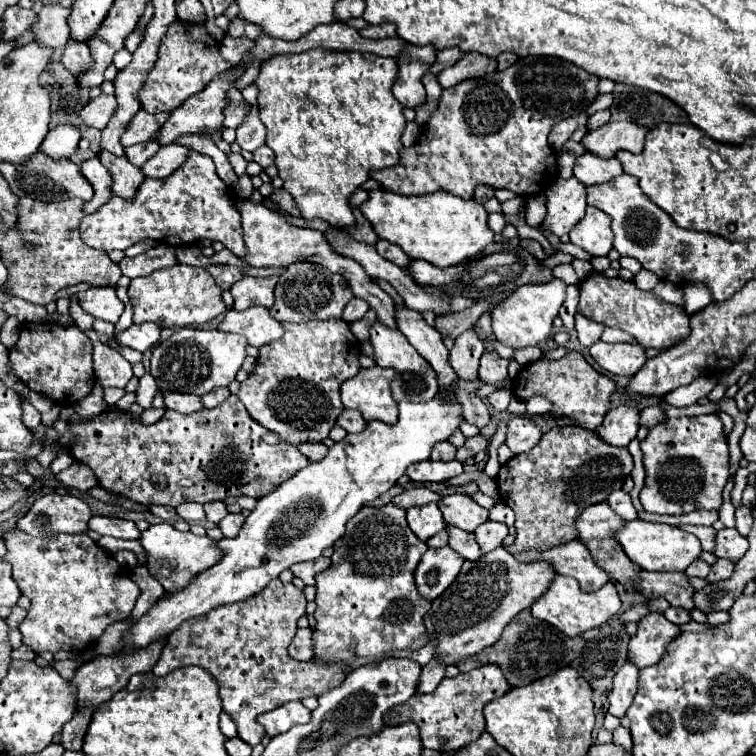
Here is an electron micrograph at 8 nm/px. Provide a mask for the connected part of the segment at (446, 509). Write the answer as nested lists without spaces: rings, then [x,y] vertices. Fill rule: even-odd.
[[[448,495],[438,501],[438,507],[448,525],[456,525],[464,531],[474,531],[488,521],[488,509],[480,507],[470,495]]]

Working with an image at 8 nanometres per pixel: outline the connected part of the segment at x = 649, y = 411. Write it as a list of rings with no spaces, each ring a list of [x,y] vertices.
[[[660,404],[646,407],[641,411],[639,425],[651,429],[654,425],[666,419]]]

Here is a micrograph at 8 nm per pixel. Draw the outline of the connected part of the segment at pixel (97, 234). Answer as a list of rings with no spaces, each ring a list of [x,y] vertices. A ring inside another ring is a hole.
[[[192,151],[188,159],[164,179],[144,179],[132,199],[112,195],[96,213],[86,215],[80,221],[82,241],[94,249],[110,251],[154,239],[172,247],[190,245],[202,239],[222,241],[236,257],[244,257],[244,241],[240,229],[240,213],[232,207],[234,195],[224,181],[216,175],[216,167],[210,157]]]

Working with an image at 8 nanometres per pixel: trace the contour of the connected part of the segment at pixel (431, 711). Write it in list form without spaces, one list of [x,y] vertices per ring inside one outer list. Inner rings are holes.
[[[482,665],[478,669],[472,669],[468,673],[458,673],[452,679],[442,679],[436,691],[428,695],[414,695],[412,701],[406,701],[404,705],[396,705],[396,709],[388,711],[388,725],[402,725],[402,723],[416,723],[420,729],[420,739],[426,749],[436,751],[456,751],[480,737],[486,729],[484,721],[484,705],[490,703],[496,697],[502,697],[512,687],[506,681],[502,669],[498,665]]]

